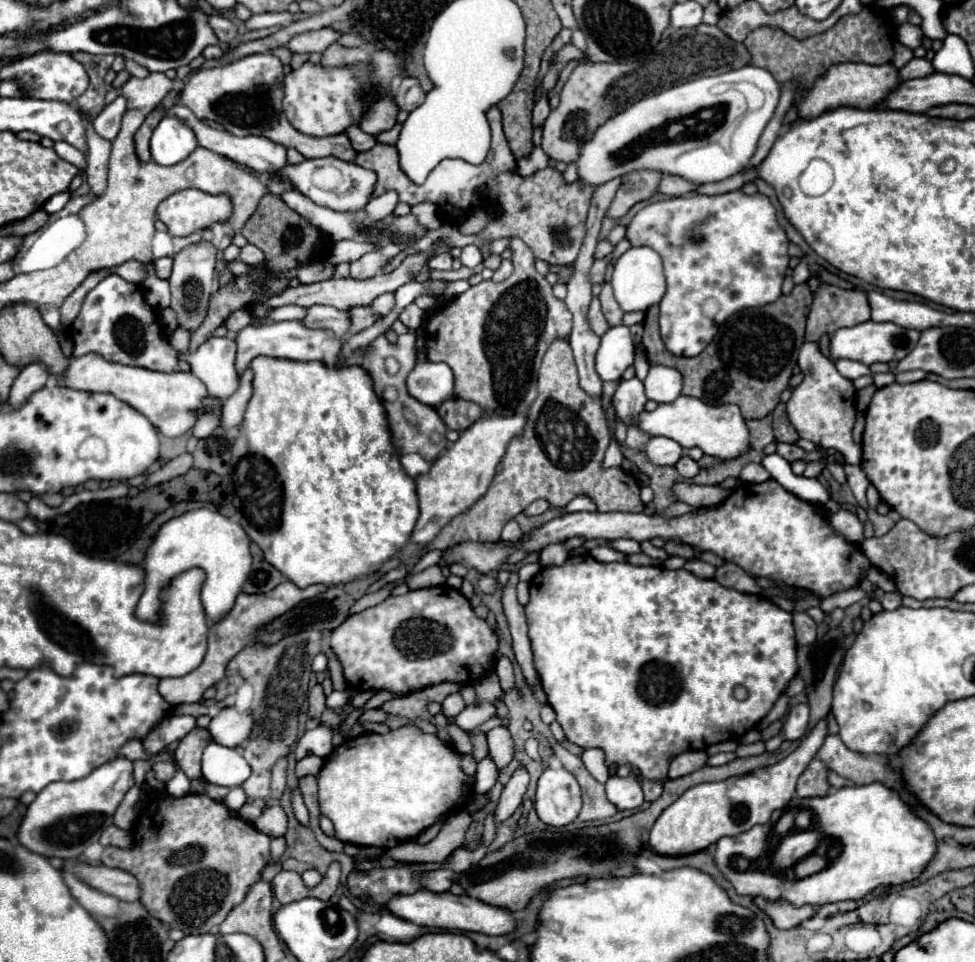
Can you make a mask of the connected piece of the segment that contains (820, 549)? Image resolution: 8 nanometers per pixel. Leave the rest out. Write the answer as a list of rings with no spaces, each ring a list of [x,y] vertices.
[[[769,478],[759,484],[743,482],[731,490],[731,496],[713,508],[699,508],[677,518],[663,518],[659,514],[629,514],[629,512],[573,512],[559,516],[525,536],[521,548],[541,550],[551,542],[561,542],[573,536],[591,538],[631,538],[637,542],[651,540],[655,536],[689,544],[701,552],[713,552],[725,562],[733,562],[753,578],[769,578],[777,588],[791,586],[801,588],[819,598],[849,590],[865,578],[873,566],[863,550],[849,542],[845,536],[835,534],[825,508],[811,504],[787,492],[777,480]]]

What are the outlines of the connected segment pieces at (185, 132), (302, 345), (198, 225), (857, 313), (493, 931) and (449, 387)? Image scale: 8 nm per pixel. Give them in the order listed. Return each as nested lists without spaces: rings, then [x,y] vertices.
[[[165,116],[151,136],[151,158],[161,166],[185,160],[197,148],[197,138],[179,118]]]
[[[277,322],[267,326],[245,326],[237,332],[237,360],[235,368],[239,374],[243,374],[249,366],[249,362],[255,356],[273,356],[273,358],[289,358],[289,360],[323,360],[323,342],[335,340],[333,332],[329,330],[309,330],[301,322]]]
[[[181,190],[157,208],[157,218],[167,226],[171,236],[189,236],[213,222],[225,222],[231,214],[231,200],[227,194],[211,196],[201,190]]]
[[[823,286],[813,296],[813,306],[807,318],[805,340],[819,342],[821,334],[829,336],[843,326],[857,326],[869,320],[869,302],[861,290],[843,290]]]
[[[419,888],[413,894],[397,894],[391,900],[387,900],[385,904],[387,910],[391,910],[391,914],[395,914],[397,918],[403,918],[407,922],[413,924],[421,924],[421,926],[429,926],[429,928],[443,928],[443,930],[463,930],[463,932],[481,932],[481,934],[489,934],[489,936],[499,936],[499,934],[507,934],[515,928],[515,918],[511,912],[503,910],[503,908],[491,908],[489,904],[483,904],[481,900],[475,900],[471,896],[455,896],[451,892],[429,892]]]
[[[419,362],[407,378],[407,388],[413,398],[423,404],[439,406],[455,394],[455,376],[443,362]]]

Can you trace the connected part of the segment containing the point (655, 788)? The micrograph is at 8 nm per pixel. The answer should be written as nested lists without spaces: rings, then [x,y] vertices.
[[[643,778],[643,792],[645,792],[645,798],[649,800],[649,802],[653,802],[653,800],[657,800],[659,796],[661,796],[661,790],[663,790],[663,784],[659,782],[659,780],[647,780],[647,778]]]

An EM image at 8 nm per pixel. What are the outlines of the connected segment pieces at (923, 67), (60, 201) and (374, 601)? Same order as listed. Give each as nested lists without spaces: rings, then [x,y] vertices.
[[[913,58],[907,62],[907,66],[903,66],[899,70],[899,78],[901,80],[911,80],[911,78],[923,78],[929,76],[933,72],[933,66],[925,60],[925,58]]]
[[[65,192],[65,194],[55,194],[51,200],[47,200],[47,204],[43,206],[43,210],[45,212],[49,212],[49,214],[53,214],[53,212],[59,212],[63,206],[65,206],[65,202],[69,200],[69,194]]]
[[[391,582],[391,584],[383,586],[383,588],[379,588],[377,592],[369,592],[369,594],[365,594],[363,598],[359,598],[359,600],[355,602],[355,606],[351,608],[351,614],[357,614],[357,612],[363,612],[365,608],[371,608],[371,606],[377,606],[379,602],[383,602],[385,598],[389,598],[391,590],[393,590],[395,586],[399,586],[399,584],[401,584],[401,582]]]

